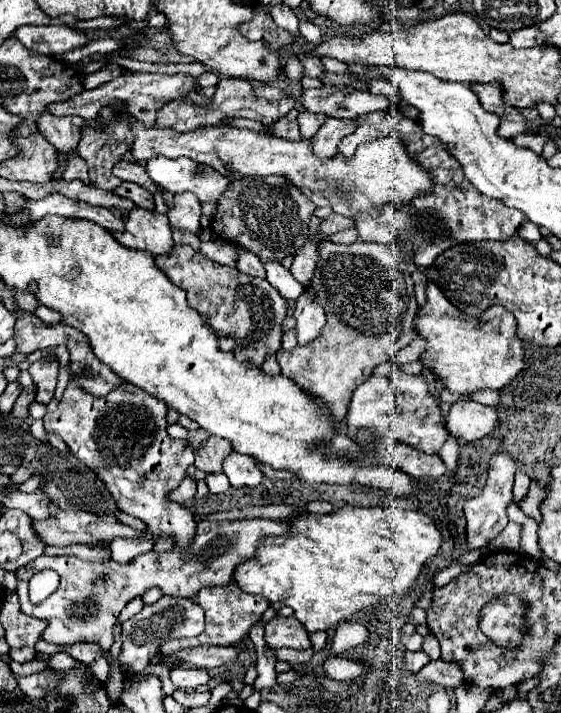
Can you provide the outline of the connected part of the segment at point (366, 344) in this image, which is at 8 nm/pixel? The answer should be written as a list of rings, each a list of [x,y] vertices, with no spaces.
[[[326,240],[320,244],[312,286],[326,310],[326,324],[314,342],[280,350],[276,360],[282,368],[282,376],[324,402],[338,424],[346,418],[352,392],[370,378],[378,364],[392,360],[398,350],[416,338],[412,336],[412,320],[418,312],[414,282],[398,268],[398,254],[386,244],[364,240],[334,244]]]

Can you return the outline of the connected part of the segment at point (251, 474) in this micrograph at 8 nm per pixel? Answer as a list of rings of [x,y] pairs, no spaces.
[[[230,452],[230,456],[224,460],[224,474],[234,488],[254,488],[262,482],[262,472],[258,470],[256,460],[252,460],[250,456],[240,456],[238,452]]]

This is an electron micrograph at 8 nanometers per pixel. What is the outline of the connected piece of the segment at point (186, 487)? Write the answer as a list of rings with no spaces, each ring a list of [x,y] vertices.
[[[184,478],[180,482],[180,486],[170,492],[168,498],[174,500],[174,502],[178,502],[178,504],[184,504],[186,500],[194,498],[194,494],[196,494],[196,480],[194,478]]]

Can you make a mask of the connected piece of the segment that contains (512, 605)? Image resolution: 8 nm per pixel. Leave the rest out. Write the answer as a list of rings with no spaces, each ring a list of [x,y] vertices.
[[[502,594],[492,598],[480,612],[480,630],[496,646],[514,650],[524,638],[526,602],[516,594]]]

